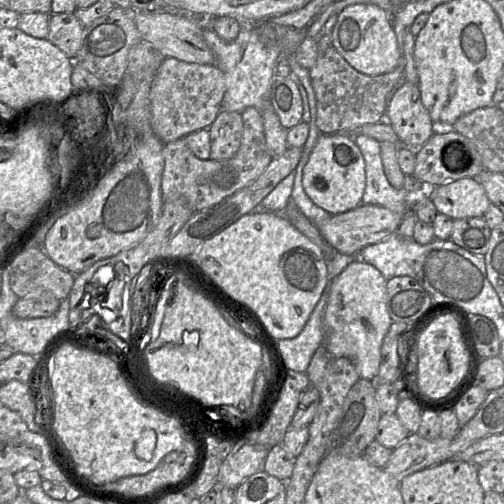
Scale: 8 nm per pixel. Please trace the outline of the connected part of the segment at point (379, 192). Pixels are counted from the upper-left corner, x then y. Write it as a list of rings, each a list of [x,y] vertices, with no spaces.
[[[356,135],[354,142],[365,161],[366,187],[361,205],[382,206],[404,216],[408,210],[406,191],[395,189],[389,183],[382,164],[380,142],[365,135]]]

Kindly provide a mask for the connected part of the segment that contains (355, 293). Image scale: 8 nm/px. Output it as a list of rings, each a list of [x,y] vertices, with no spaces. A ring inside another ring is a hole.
[[[353,261],[332,280],[323,318],[323,343],[335,357],[352,361],[361,379],[372,380],[379,372],[381,346],[392,319],[387,310],[387,280],[374,266]]]

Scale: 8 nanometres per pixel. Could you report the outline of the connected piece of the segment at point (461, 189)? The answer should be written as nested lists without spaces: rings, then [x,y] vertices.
[[[462,178],[429,188],[437,211],[452,219],[484,217],[491,205],[477,178]]]

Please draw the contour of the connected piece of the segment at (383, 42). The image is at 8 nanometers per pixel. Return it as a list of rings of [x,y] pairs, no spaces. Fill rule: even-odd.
[[[354,4],[339,15],[332,32],[332,44],[346,62],[359,73],[378,76],[392,72],[399,63],[400,52],[389,14],[376,5]]]

